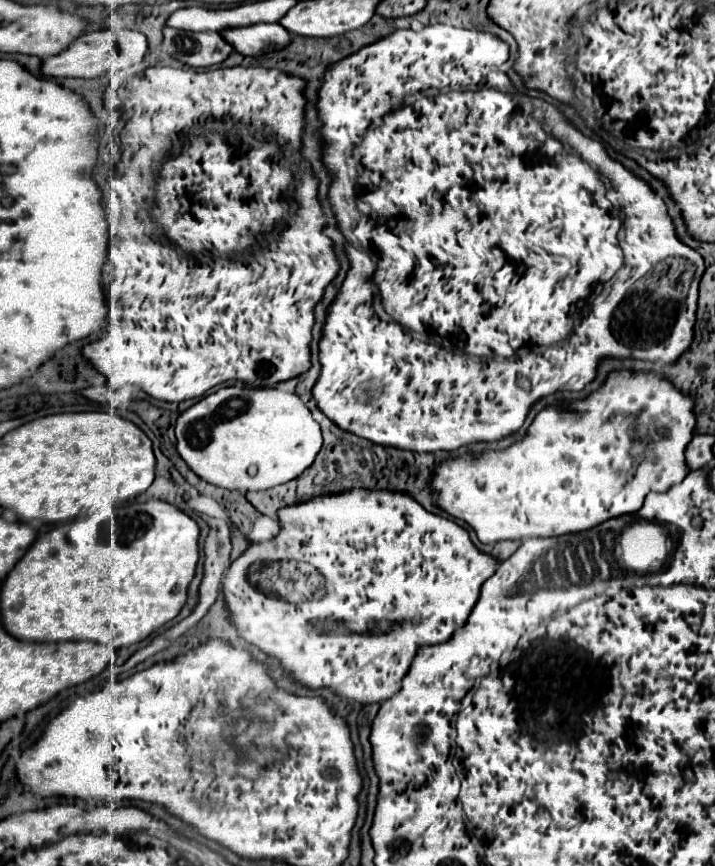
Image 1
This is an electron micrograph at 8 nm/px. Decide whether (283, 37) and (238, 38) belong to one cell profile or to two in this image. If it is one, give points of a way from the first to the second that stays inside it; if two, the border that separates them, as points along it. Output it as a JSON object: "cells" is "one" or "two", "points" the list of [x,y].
{"cells":"one","points":[[250,37]]}

